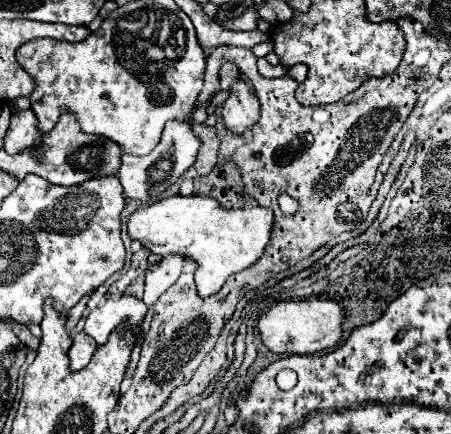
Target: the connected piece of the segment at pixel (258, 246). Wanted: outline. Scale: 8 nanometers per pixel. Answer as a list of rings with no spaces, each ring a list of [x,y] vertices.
[[[174,195],[154,201],[142,209],[136,209],[128,217],[128,235],[138,239],[146,249],[156,255],[180,253],[198,263],[196,287],[200,297],[214,295],[224,281],[250,267],[260,259],[264,247],[270,239],[274,215],[270,209],[250,207],[250,209],[222,209],[216,199],[202,195]]]

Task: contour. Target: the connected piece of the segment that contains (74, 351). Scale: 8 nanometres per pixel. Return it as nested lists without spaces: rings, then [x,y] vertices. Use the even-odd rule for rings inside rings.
[[[76,333],[76,335],[74,335],[74,343],[72,343],[70,351],[68,351],[70,369],[72,369],[72,371],[84,369],[84,367],[90,363],[90,359],[92,359],[96,347],[98,347],[98,345],[94,343],[94,339],[90,339],[86,333]]]

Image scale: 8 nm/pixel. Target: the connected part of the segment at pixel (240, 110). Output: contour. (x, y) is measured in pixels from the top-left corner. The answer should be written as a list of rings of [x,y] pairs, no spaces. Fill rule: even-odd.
[[[240,79],[230,85],[230,95],[222,105],[222,119],[226,127],[234,133],[252,131],[256,119],[260,115],[260,103],[256,99],[254,87]]]

